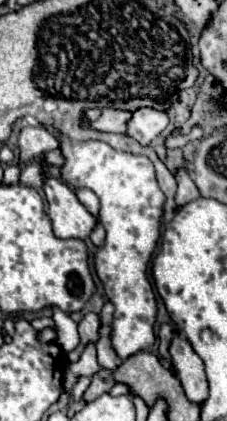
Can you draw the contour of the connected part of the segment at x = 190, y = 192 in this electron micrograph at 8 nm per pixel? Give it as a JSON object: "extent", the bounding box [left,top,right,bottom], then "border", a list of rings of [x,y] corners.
{"extent":[176,169,200,205],"border":[[[180,169],[178,173],[176,173],[176,181],[178,181],[178,191],[176,191],[176,205],[186,205],[186,203],[190,203],[190,201],[194,201],[194,199],[198,199],[200,197],[200,191],[198,191],[198,187],[194,185],[194,181],[190,179],[190,175],[184,171],[184,169]]]}

